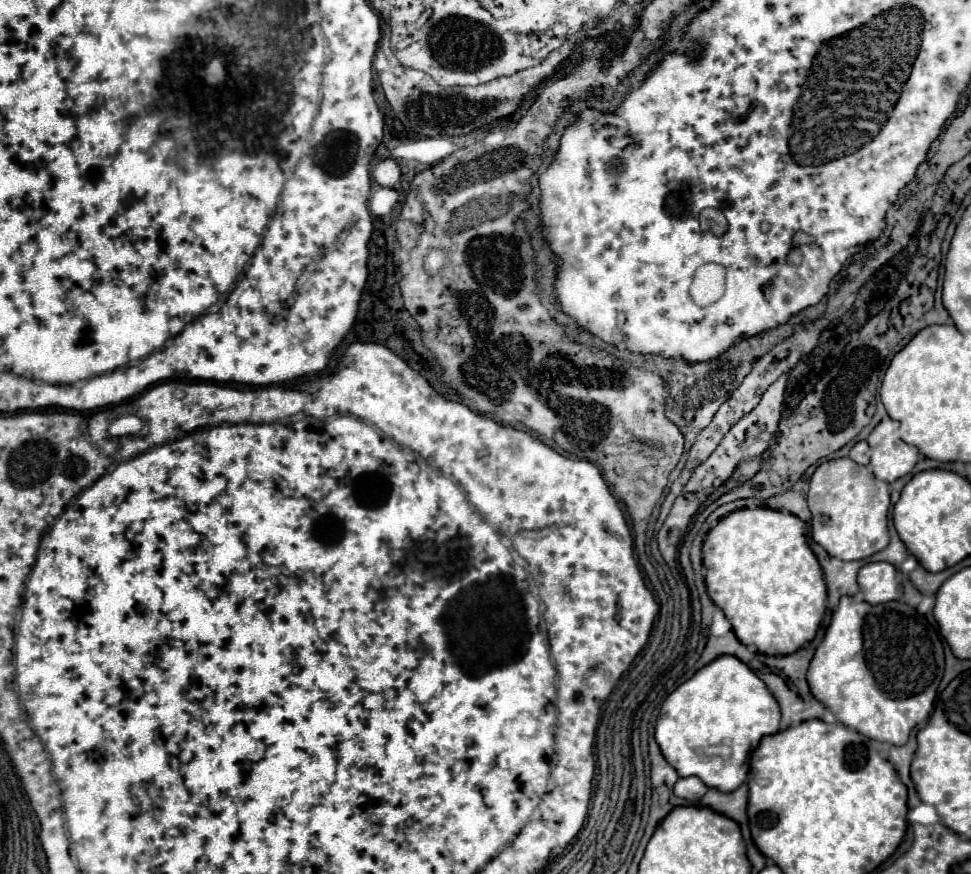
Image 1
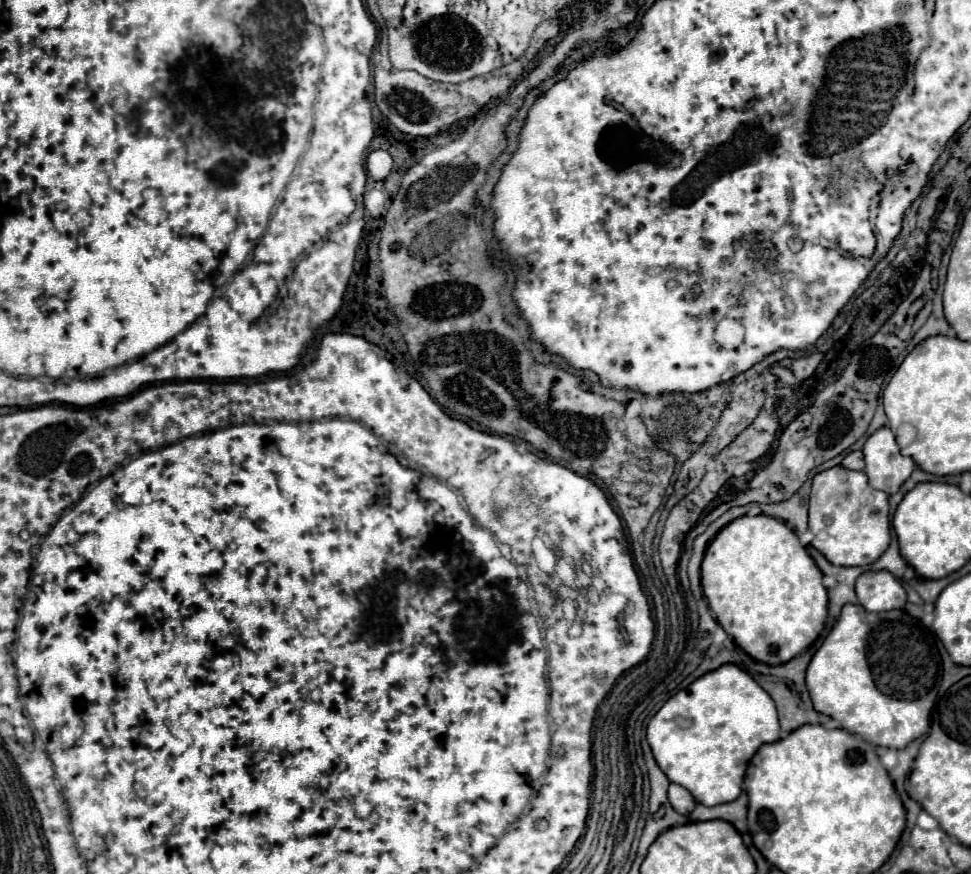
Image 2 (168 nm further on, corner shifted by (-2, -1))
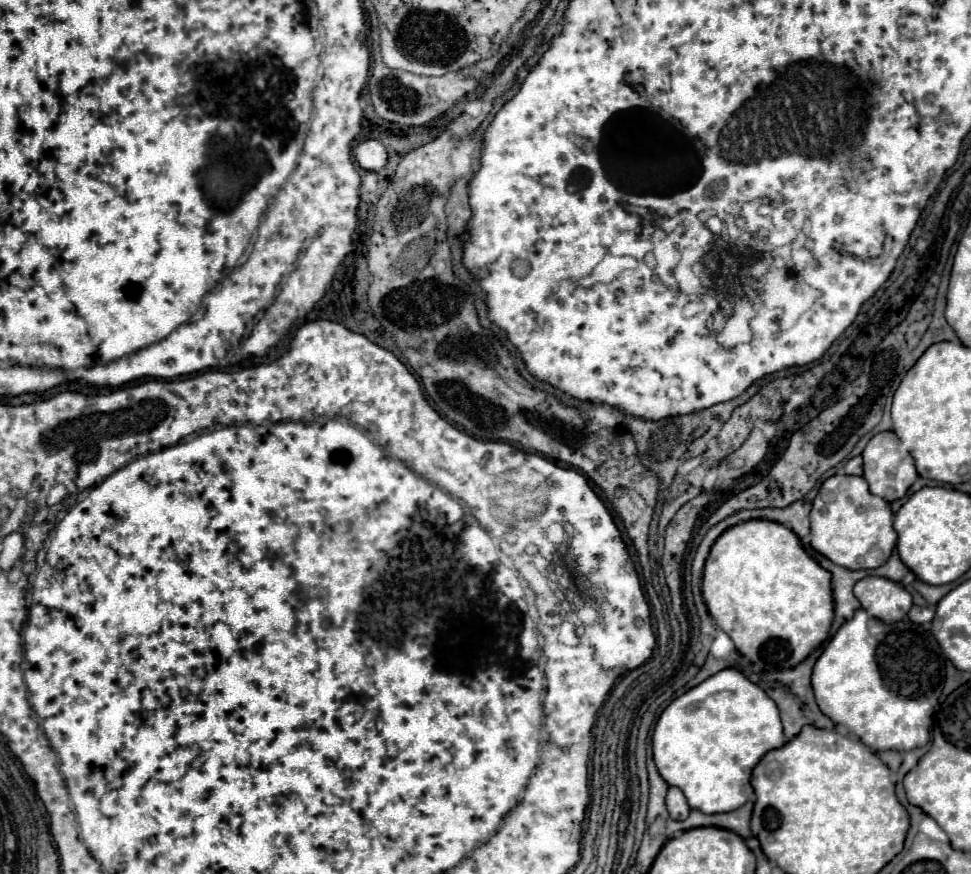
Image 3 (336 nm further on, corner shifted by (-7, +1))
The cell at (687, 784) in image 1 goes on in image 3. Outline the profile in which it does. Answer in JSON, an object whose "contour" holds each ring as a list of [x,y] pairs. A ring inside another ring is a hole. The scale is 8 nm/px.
{"contour":[[[670,787],[670,789],[668,789],[666,807],[668,807],[668,813],[670,813],[674,819],[686,819],[686,817],[690,815],[690,805],[688,805],[684,793],[682,793],[678,787]]]}

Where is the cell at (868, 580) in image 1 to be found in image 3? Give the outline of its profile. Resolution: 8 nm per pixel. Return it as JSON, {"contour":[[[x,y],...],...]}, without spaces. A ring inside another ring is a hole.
{"contour":[[[864,577],[856,583],[854,595],[872,617],[884,623],[894,623],[896,619],[906,617],[912,607],[910,593],[900,583],[886,577]]]}

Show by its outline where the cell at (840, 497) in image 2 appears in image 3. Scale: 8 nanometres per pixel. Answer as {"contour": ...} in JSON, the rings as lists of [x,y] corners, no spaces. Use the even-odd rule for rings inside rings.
{"contour":[[[836,473],[828,477],[810,511],[812,541],[810,545],[824,557],[848,569],[876,569],[884,565],[896,545],[896,531],[892,527],[892,509],[886,499],[870,493],[864,477]]]}

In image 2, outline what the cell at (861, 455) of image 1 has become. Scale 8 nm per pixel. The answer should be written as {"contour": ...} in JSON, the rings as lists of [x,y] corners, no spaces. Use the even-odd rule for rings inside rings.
{"contour":[[[851,451],[843,463],[841,463],[845,469],[855,469],[855,471],[863,471],[865,463],[863,463],[863,453],[861,451]]]}

